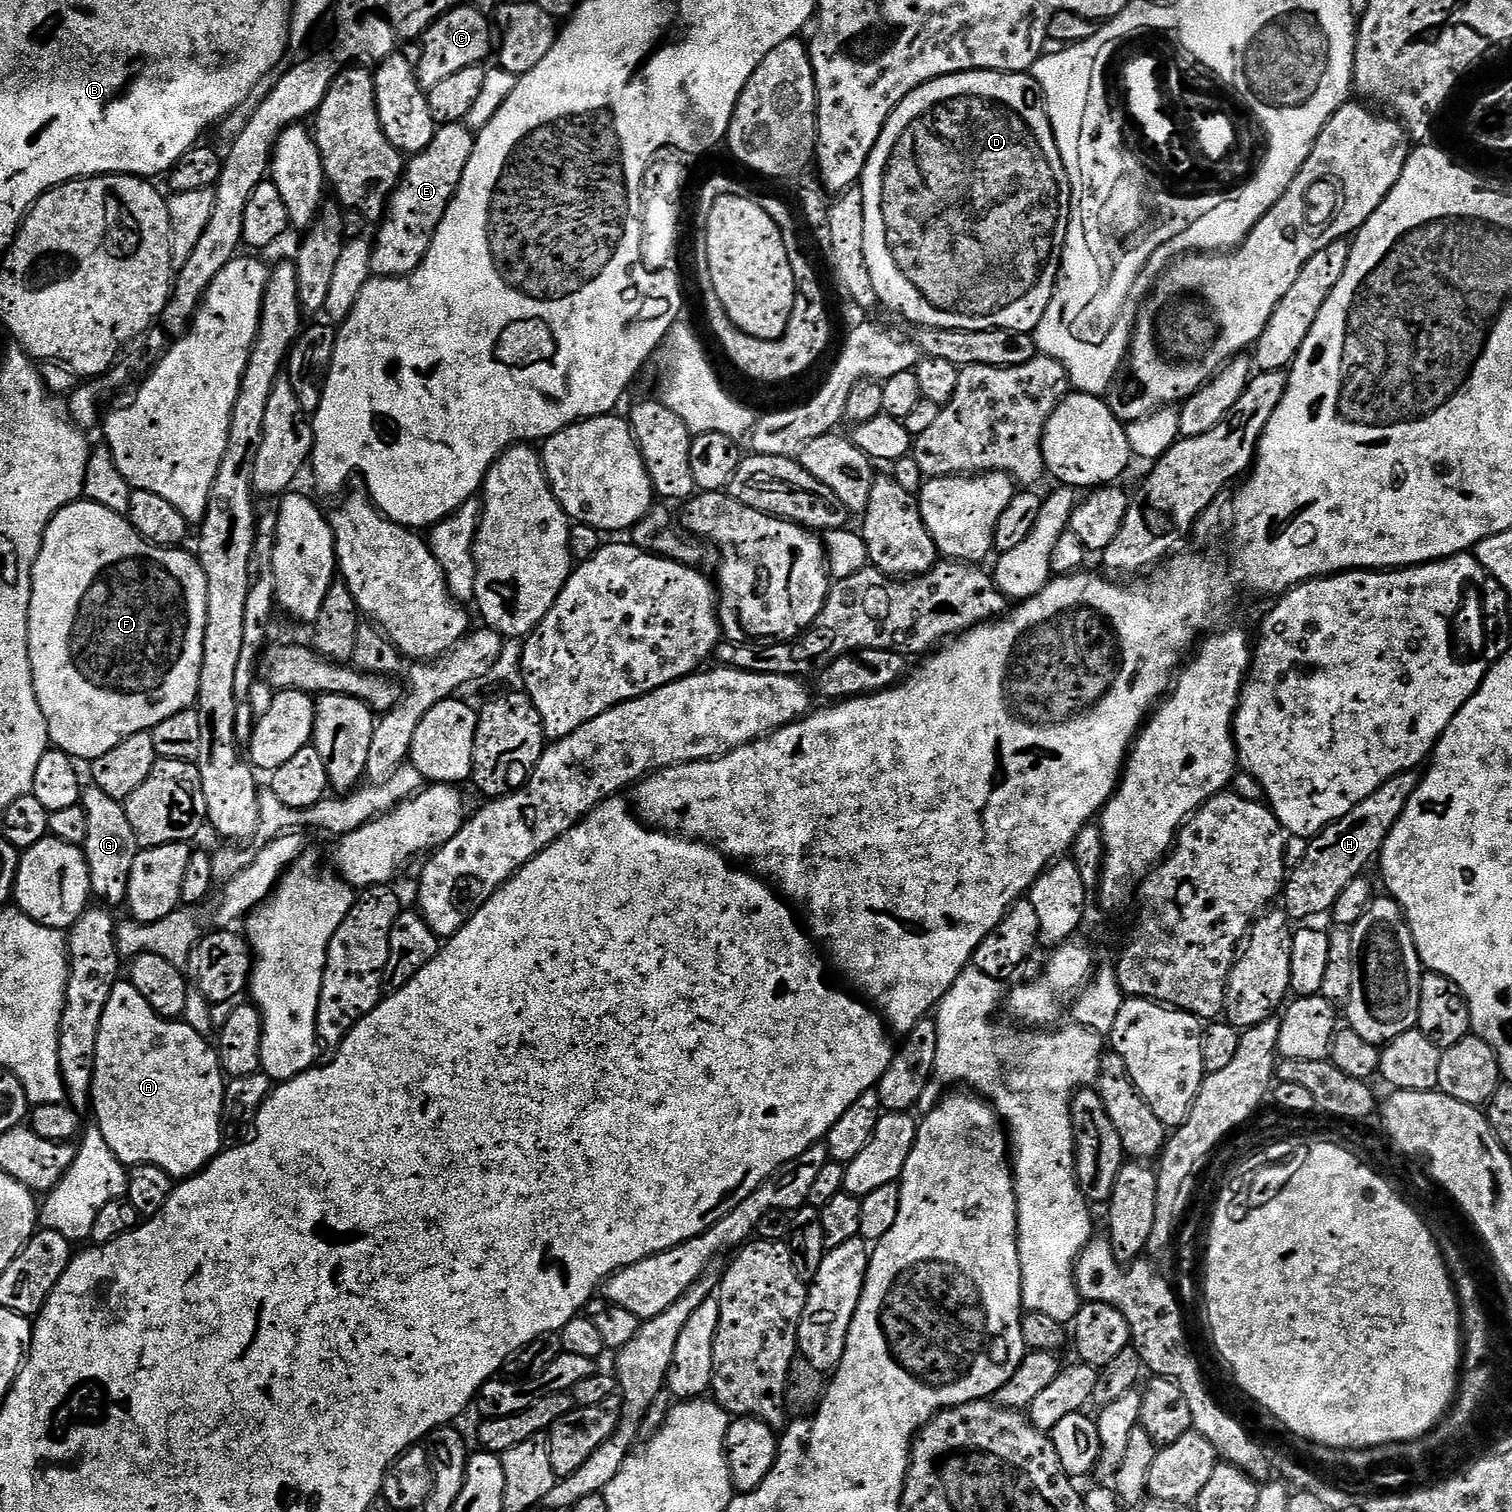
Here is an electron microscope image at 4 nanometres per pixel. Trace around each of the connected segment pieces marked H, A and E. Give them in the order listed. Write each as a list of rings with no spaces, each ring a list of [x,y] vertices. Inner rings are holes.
[[[1416,770],[1403,772],[1390,778],[1382,786],[1378,786],[1378,790],[1374,790],[1374,794],[1370,794],[1370,798],[1358,802],[1358,806],[1354,806],[1354,810],[1350,810],[1350,814],[1346,814],[1340,820],[1335,820],[1330,827],[1323,828],[1318,835],[1309,839],[1306,858],[1303,858],[1297,868],[1291,869],[1287,873],[1282,889],[1282,901],[1284,900],[1282,908],[1288,913],[1289,920],[1308,922],[1311,921],[1308,920],[1311,916],[1320,916],[1323,912],[1324,915],[1331,913],[1334,902],[1338,902],[1338,894],[1342,894],[1342,890],[1346,890],[1346,886],[1350,886],[1352,880],[1361,879],[1365,875],[1364,867],[1371,860],[1373,863],[1379,857],[1380,848],[1386,842],[1394,822],[1398,822],[1402,810],[1406,810],[1406,802],[1410,802],[1410,794],[1414,794],[1414,790],[1418,790],[1420,778],[1421,773]]]
[[[117,982],[113,986],[110,990],[110,999],[106,1001],[106,1010],[102,1010],[102,1022],[98,1026],[96,1069],[92,1075],[90,1108],[91,1111],[96,1111],[94,1123],[101,1128],[102,1137],[105,1138],[107,1145],[110,1146],[123,1165],[149,1164],[150,1166],[158,1166],[162,1170],[166,1170],[166,1174],[170,1174],[173,1181],[176,1182],[187,1180],[188,1177],[195,1176],[196,1173],[201,1172],[222,1151],[222,1145],[220,1145],[220,1128],[222,1129],[222,1117],[226,1099],[224,1083],[226,1083],[226,1077],[223,1068],[220,1067],[220,1055],[216,1052],[215,1047],[209,1043],[204,1034],[196,1033],[183,1019],[164,1019],[158,1015],[132,983]]]
[[[467,123],[442,124],[437,127],[430,146],[405,163],[404,175],[388,200],[384,219],[379,221],[376,241],[373,239],[370,244],[373,277],[407,276],[422,263],[450,202],[456,196],[475,145],[476,137]]]

